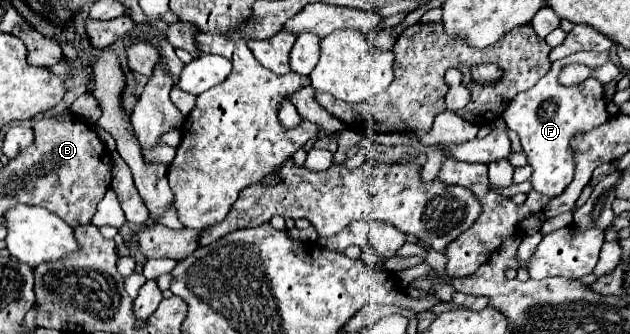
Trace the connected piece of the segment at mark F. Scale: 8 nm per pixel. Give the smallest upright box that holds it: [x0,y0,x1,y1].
[502,51,610,197]

